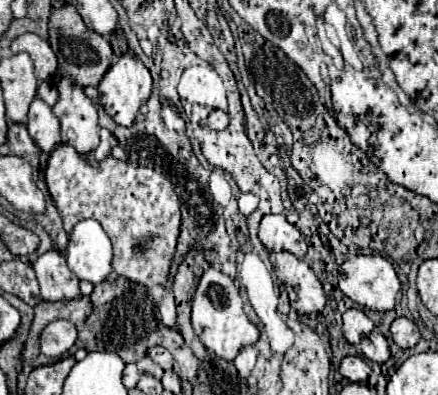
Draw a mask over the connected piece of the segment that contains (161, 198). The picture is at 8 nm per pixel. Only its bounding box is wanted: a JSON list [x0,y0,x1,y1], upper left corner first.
[45,143,181,287]

